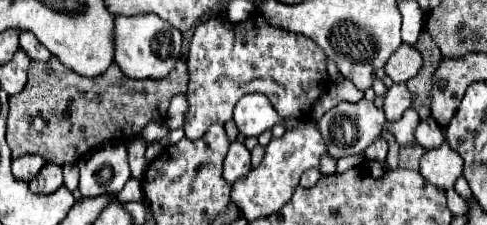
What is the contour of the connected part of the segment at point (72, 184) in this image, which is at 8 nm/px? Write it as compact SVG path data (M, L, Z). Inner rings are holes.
M74 164L64 166L64 186L74 192L78 188L78 168Z

